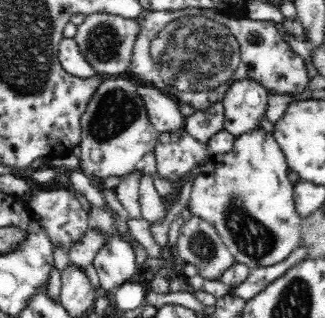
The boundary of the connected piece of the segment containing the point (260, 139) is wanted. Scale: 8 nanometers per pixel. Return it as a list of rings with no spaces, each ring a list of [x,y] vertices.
[[[253,129],[235,137],[233,150],[212,154],[202,162],[201,172],[193,180],[193,190],[187,210],[195,217],[209,222],[220,234],[237,263],[250,269],[271,266],[285,260],[300,245],[302,218],[294,202],[294,185],[287,177],[288,165],[274,133]]]

